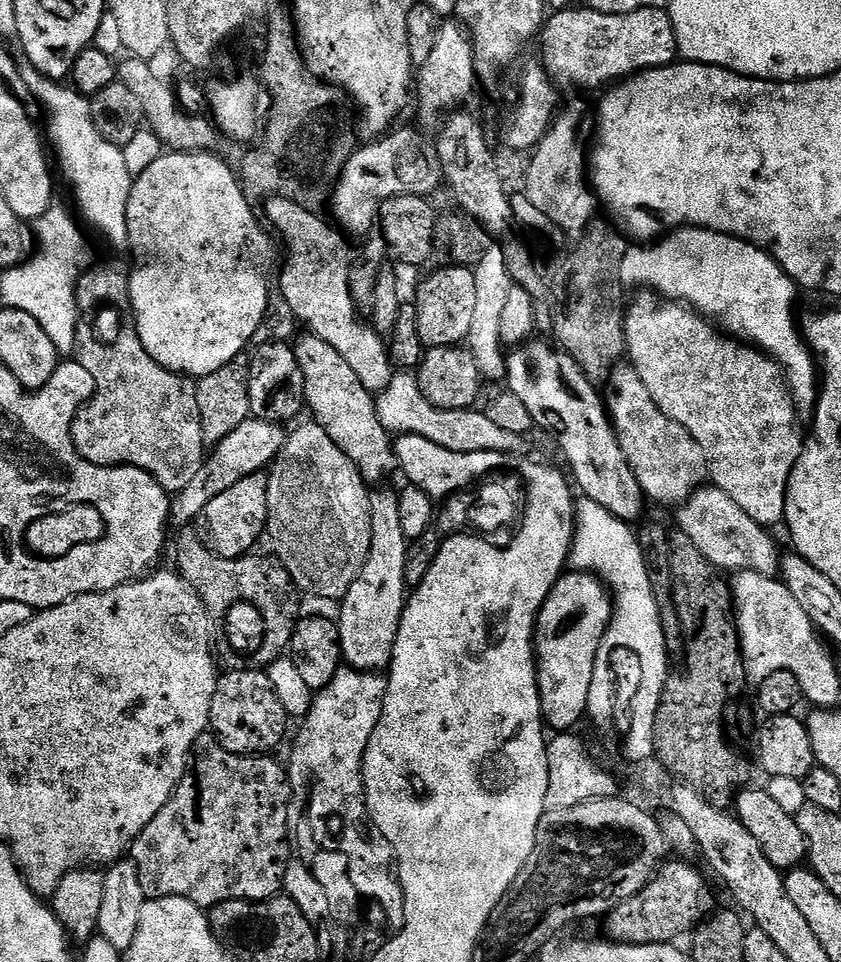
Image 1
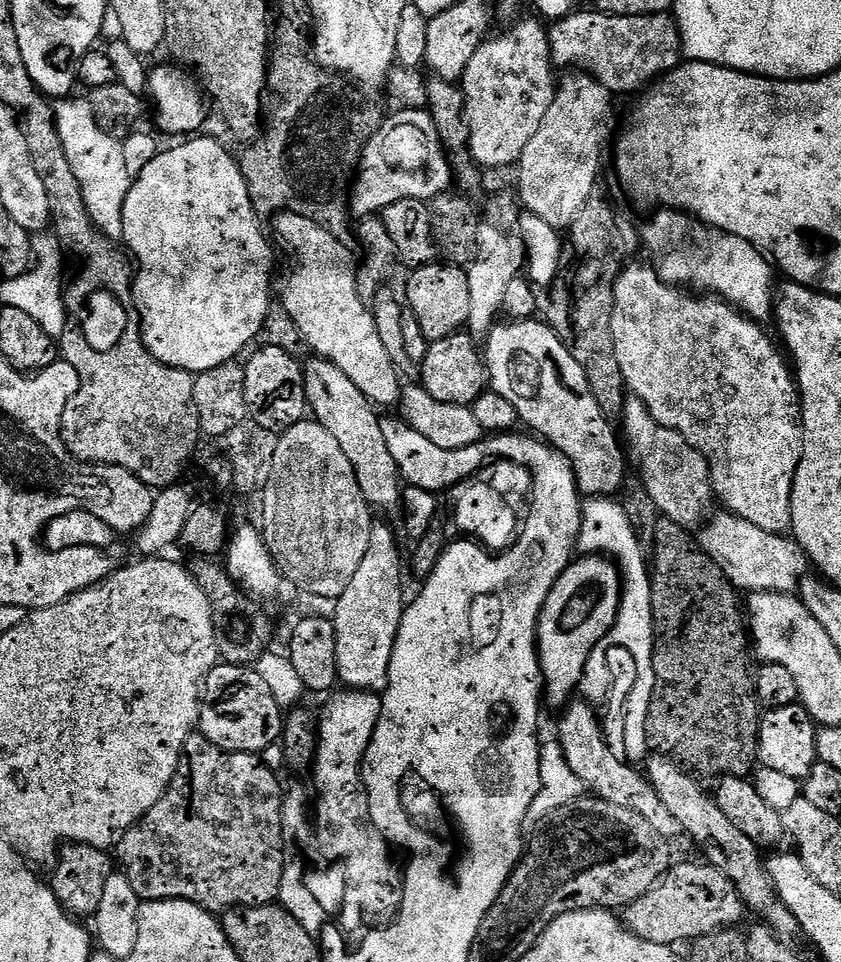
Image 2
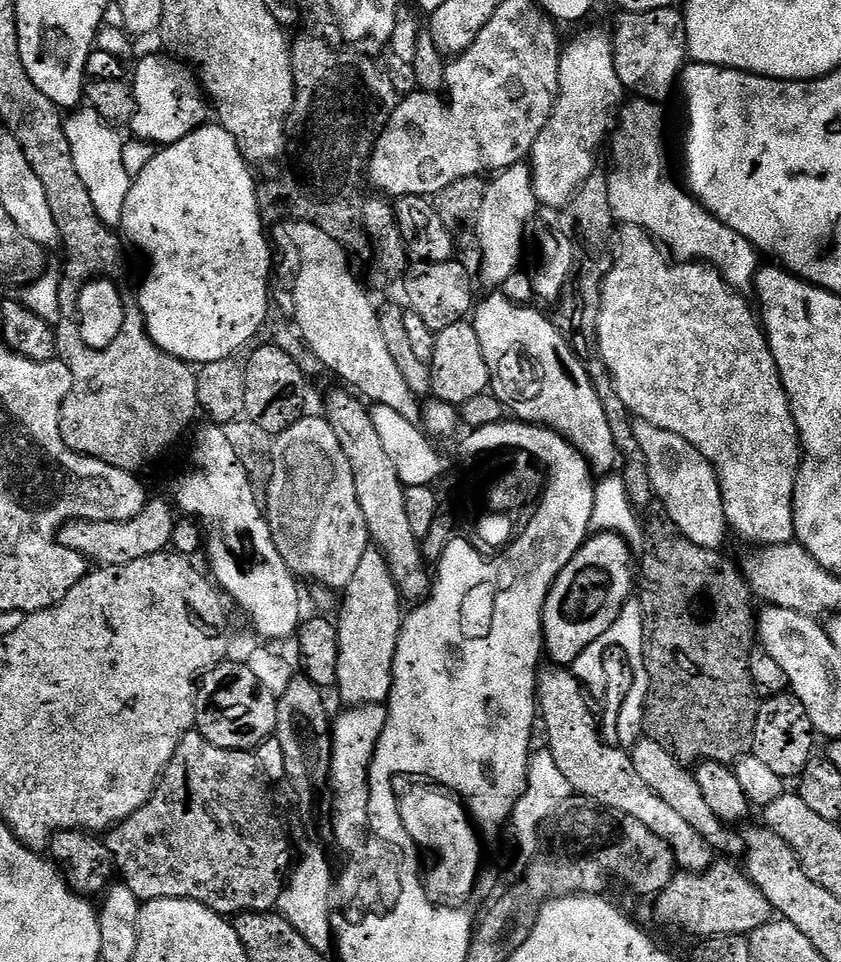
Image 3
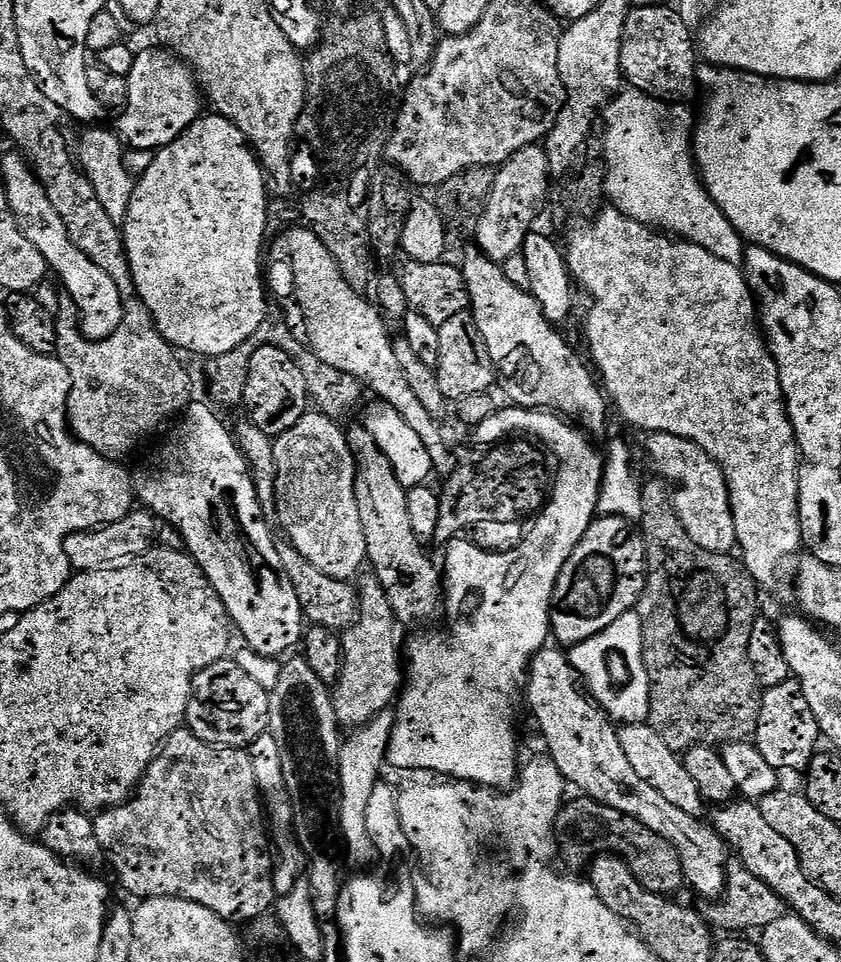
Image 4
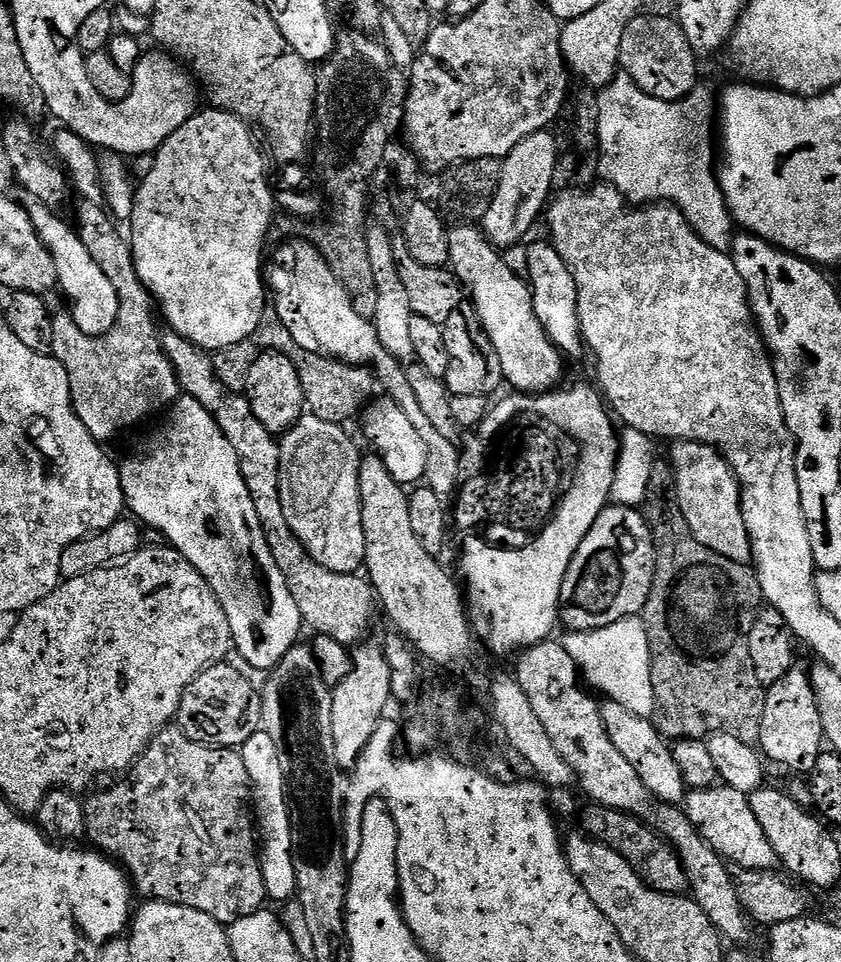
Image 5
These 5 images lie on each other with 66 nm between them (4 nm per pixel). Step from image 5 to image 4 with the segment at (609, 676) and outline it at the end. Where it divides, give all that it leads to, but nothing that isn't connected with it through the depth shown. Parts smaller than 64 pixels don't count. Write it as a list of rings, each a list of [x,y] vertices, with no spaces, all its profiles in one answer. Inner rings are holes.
[[[635,610],[622,614],[618,622],[606,626],[606,630],[599,632],[594,638],[590,638],[584,644],[575,645],[571,649],[570,659],[572,665],[576,667],[577,673],[582,677],[587,691],[593,701],[603,708],[605,713],[613,721],[621,720],[624,724],[643,725],[650,714],[650,698],[648,697],[646,666],[644,665],[644,647],[642,646],[642,622]],[[611,652],[620,652],[624,659],[624,668],[628,671],[628,676],[632,680],[640,680],[637,688],[616,689],[616,684],[612,681],[612,668],[608,665],[608,655]]]

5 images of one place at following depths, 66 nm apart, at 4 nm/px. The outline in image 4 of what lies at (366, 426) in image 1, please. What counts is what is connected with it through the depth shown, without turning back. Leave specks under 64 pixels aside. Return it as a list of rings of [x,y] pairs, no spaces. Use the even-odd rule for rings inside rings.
[[[356,422],[351,429],[347,429],[348,445],[352,451],[352,455],[356,457],[356,501],[358,502],[358,518],[362,518],[362,534],[366,534],[366,550],[368,551],[367,563],[372,564],[371,571],[380,579],[382,586],[386,590],[386,596],[390,598],[390,606],[394,610],[397,621],[401,625],[404,624],[424,624],[427,620],[432,620],[436,615],[442,612],[442,572],[436,564],[427,556],[425,545],[418,542],[418,538],[414,538],[414,530],[410,526],[410,513],[406,507],[406,494],[408,488],[402,482],[398,482],[398,474],[394,474],[394,466],[390,462],[390,458],[386,458],[386,454],[382,454],[382,450],[378,446],[378,442],[374,442],[374,438],[364,428],[363,423]]]

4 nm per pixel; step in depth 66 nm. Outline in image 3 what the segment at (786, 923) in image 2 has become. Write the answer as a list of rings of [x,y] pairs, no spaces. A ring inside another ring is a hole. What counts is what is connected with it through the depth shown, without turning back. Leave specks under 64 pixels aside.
[[[641,738],[631,748],[630,755],[634,762],[634,770],[638,770],[642,782],[646,782],[646,786],[650,786],[650,790],[654,790],[654,794],[658,794],[658,798],[663,798],[681,818],[686,818],[686,823],[694,826],[694,830],[698,830],[698,834],[702,834],[702,838],[706,838],[713,853],[736,858],[736,855],[744,852],[741,835],[738,832],[731,832],[733,829],[725,826],[715,816],[708,803],[702,798],[702,789],[698,786],[695,775],[676,760],[674,754],[670,754],[670,750],[658,746],[658,742]]]

